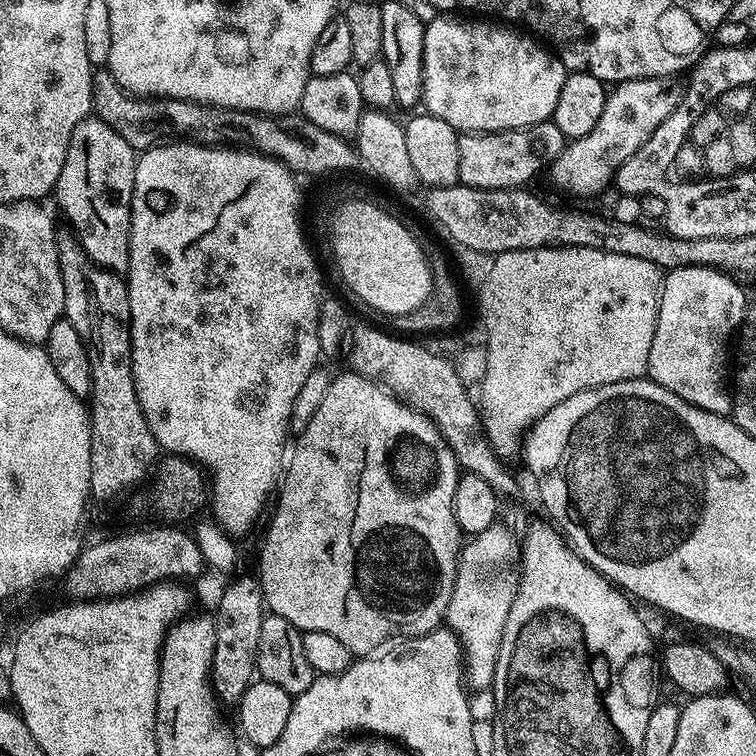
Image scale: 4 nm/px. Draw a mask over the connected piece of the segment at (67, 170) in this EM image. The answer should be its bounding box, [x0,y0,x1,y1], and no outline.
[54,118,137,274]

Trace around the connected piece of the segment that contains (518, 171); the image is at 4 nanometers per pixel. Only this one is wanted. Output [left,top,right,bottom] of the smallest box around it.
[458,120,566,190]

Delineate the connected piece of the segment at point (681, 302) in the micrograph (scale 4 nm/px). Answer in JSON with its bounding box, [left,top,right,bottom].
[647,266,749,416]

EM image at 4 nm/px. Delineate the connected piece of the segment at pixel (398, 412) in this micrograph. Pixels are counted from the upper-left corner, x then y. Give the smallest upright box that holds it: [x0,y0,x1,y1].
[258,370,462,658]

